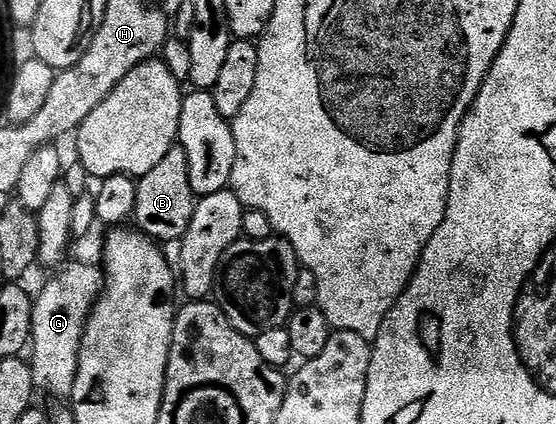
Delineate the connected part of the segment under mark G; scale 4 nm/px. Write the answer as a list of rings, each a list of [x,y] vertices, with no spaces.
[[[74,264],[63,267],[46,286],[35,295],[32,305],[32,339],[30,341],[30,363],[32,377],[39,393],[44,392],[54,398],[69,399],[72,395],[74,382],[77,381],[78,358],[80,357],[81,338],[88,323],[88,316],[96,304],[97,298],[103,291],[103,273],[88,264]]]

